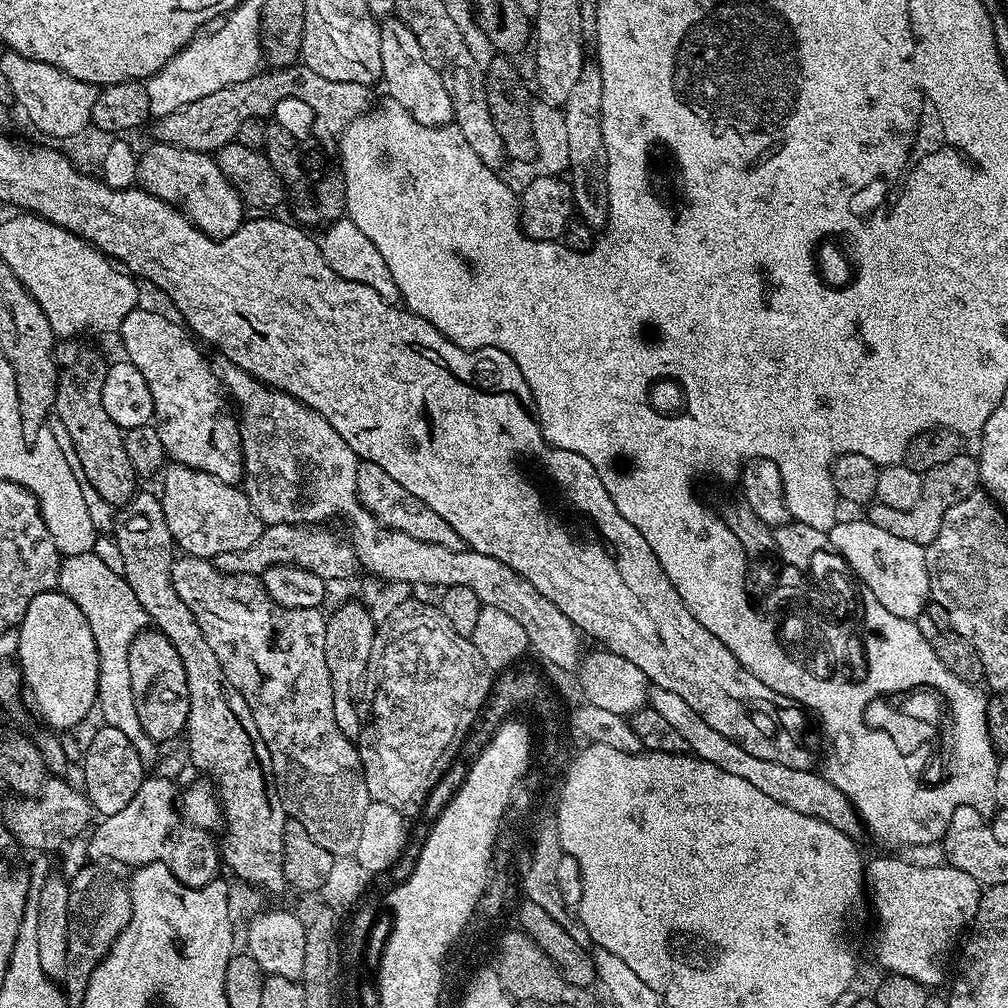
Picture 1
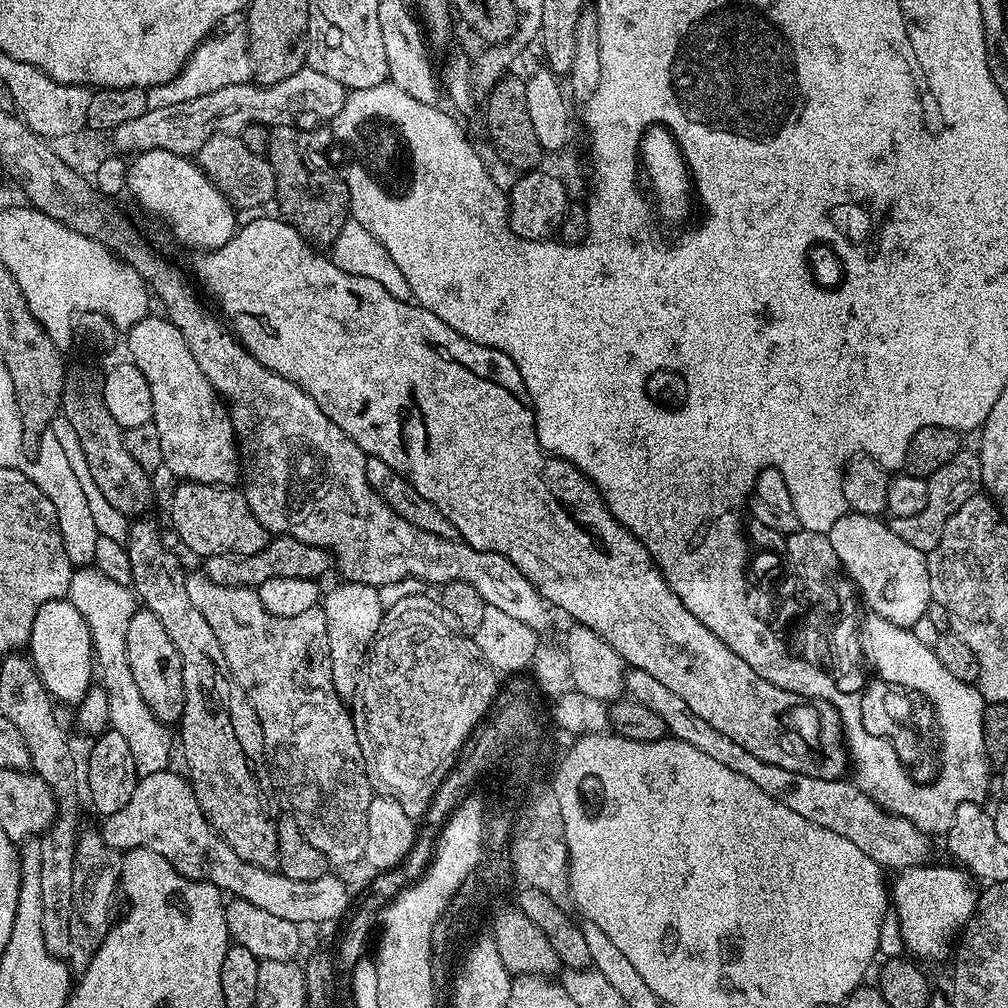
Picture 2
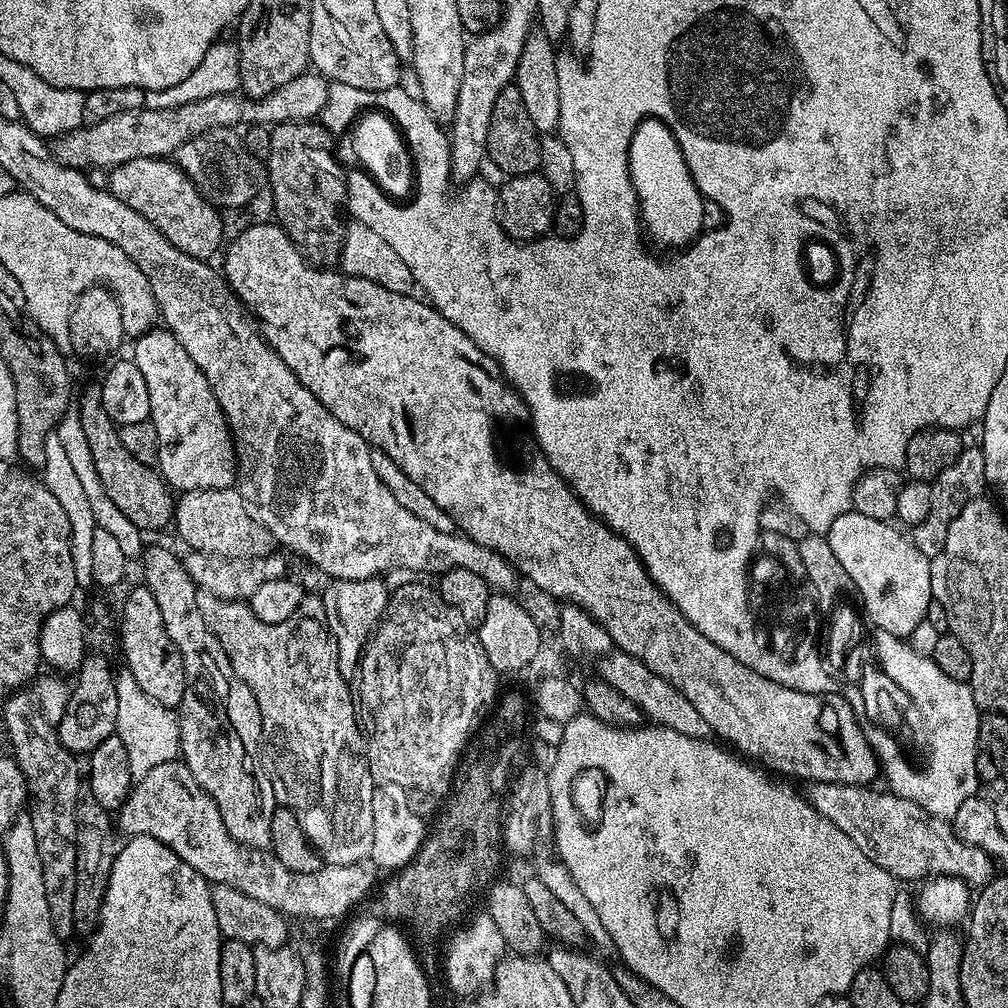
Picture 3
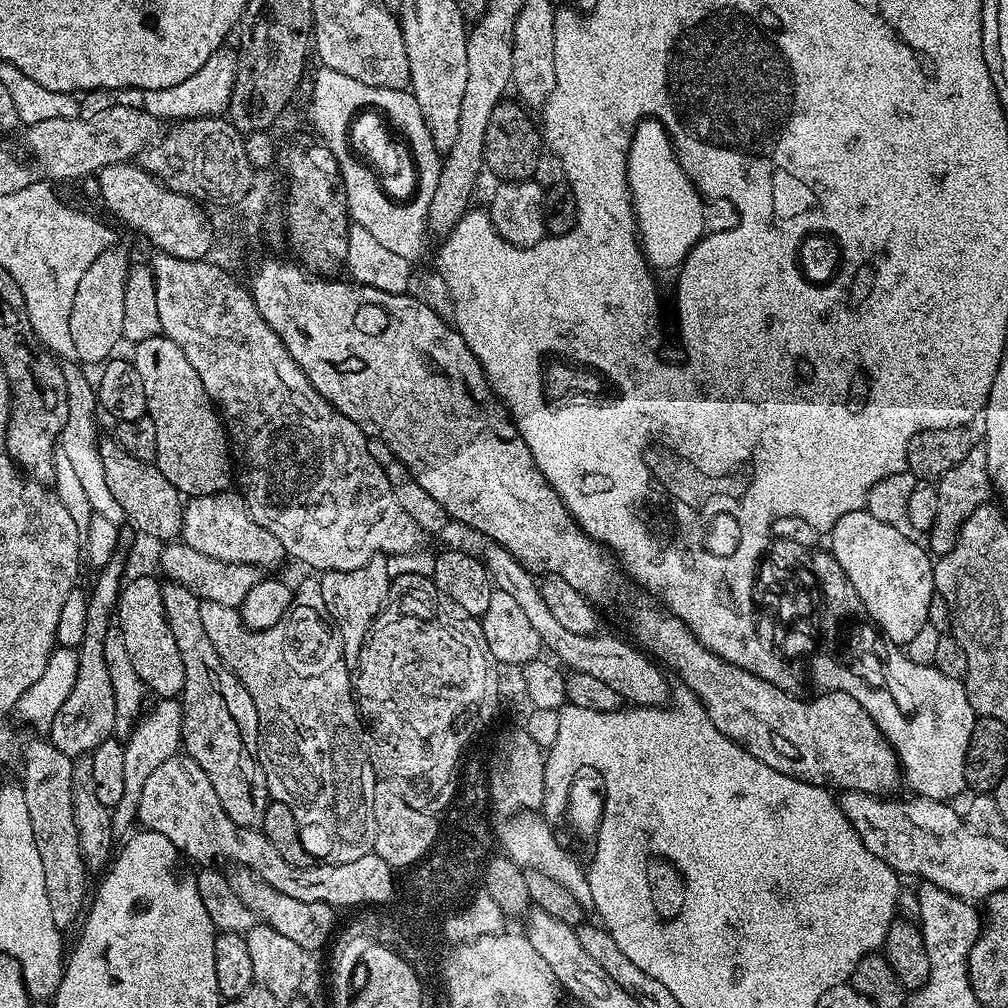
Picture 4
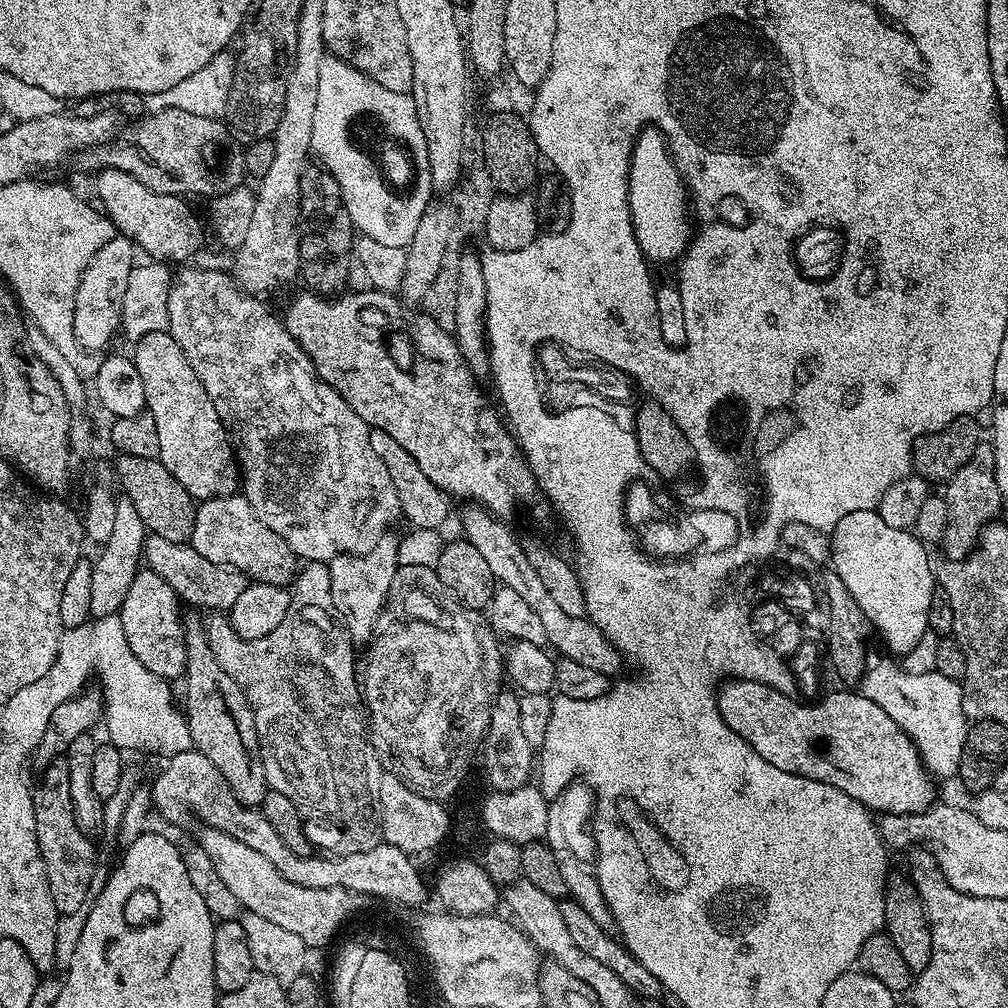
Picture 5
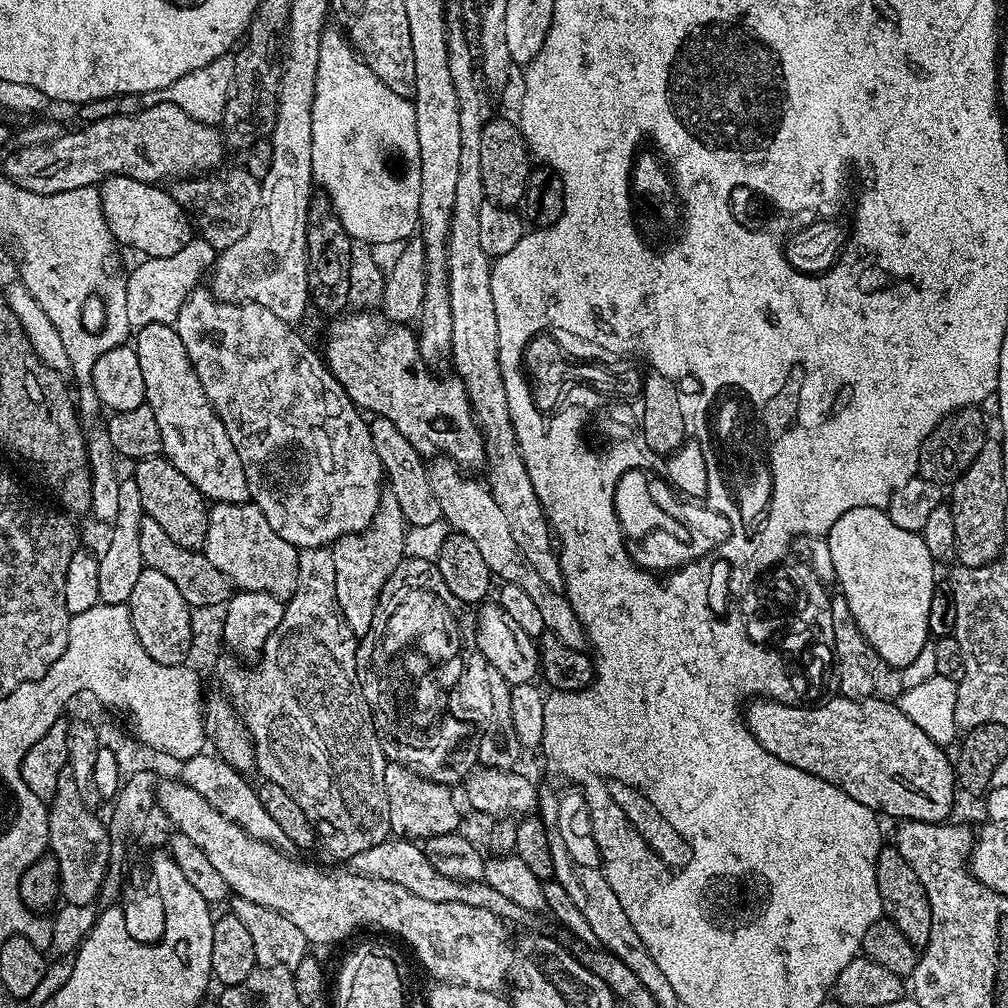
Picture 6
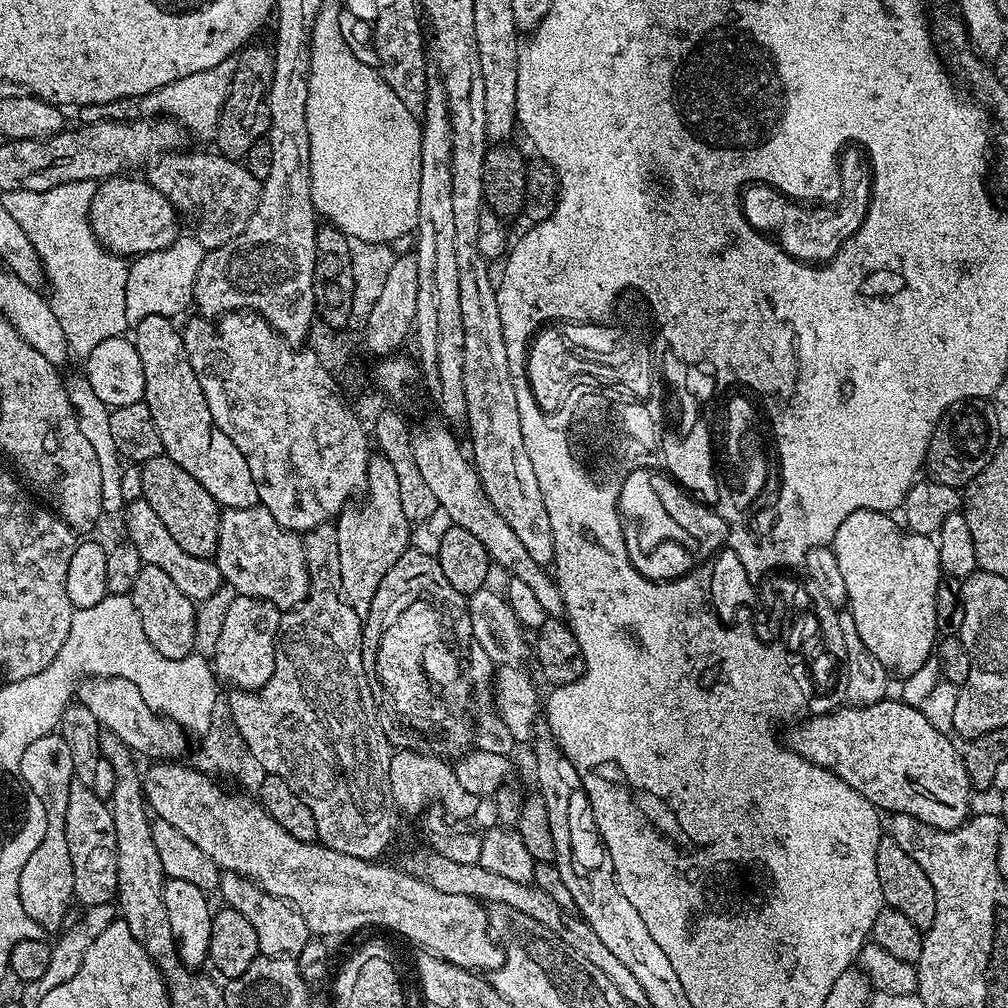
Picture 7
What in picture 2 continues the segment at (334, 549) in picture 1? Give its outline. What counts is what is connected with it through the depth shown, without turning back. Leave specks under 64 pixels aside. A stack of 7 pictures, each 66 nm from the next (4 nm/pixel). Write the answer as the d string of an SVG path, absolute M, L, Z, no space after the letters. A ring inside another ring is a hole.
M273 535L268 544L258 554L239 556L238 554L214 554L203 557L202 570L210 578L210 582L218 582L218 586L238 586L239 588L260 588L262 582L270 582L270 578L306 578L319 581L328 571L333 571L334 560L325 548L310 546L298 542L289 536Z

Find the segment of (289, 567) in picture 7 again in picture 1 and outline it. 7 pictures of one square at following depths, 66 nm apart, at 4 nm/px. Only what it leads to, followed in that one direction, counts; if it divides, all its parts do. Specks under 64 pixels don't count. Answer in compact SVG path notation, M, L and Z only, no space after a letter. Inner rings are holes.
M181 464L165 467L164 492L159 493L166 526L170 526L175 547L190 556L211 558L226 550L247 550L254 546L266 525L258 518L250 498L235 484L227 484L200 470Z

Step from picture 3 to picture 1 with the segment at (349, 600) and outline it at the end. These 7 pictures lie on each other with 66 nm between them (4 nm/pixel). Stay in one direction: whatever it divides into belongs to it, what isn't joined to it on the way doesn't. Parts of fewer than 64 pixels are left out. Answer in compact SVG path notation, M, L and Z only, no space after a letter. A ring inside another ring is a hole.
M349 602L331 612L326 626L326 670L330 670L330 690L334 698L334 720L342 734L359 737L362 731L362 701L364 679L370 658L370 646L374 646L374 634L378 624L372 620L368 609L360 602Z

